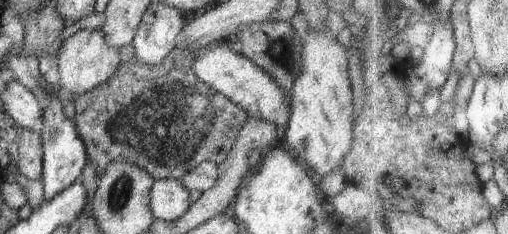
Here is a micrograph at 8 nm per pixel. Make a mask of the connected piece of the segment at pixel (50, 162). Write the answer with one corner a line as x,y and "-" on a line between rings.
47,93
45,98
41,98
40,104
43,121
40,132
42,138
42,176
40,179
43,183
44,197
52,199
75,182
87,163
88,154
86,146
76,131
76,126
65,117
62,102
53,93

